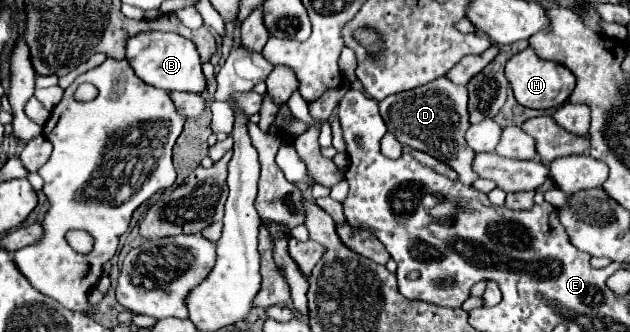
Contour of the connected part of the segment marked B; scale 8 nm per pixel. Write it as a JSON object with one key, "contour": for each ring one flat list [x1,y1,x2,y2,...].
{"contour":[[142,32,128,40,126,58,134,68,136,76,142,78,146,84,154,88,162,88,168,92,204,92,206,90,206,76,202,72,200,54,192,40,180,34,168,32]]}

